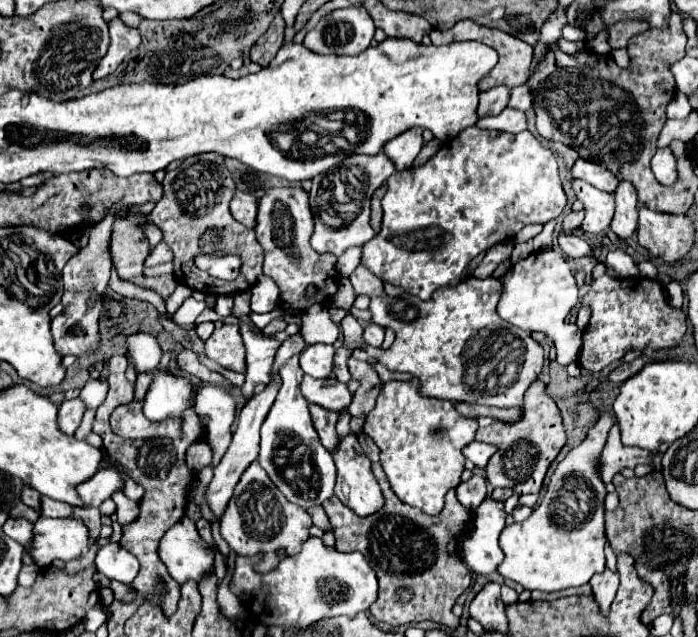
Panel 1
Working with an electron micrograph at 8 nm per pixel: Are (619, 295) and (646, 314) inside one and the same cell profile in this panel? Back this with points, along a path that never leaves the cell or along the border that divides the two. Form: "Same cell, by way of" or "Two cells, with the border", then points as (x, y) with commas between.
Same cell, by way of (634, 304)

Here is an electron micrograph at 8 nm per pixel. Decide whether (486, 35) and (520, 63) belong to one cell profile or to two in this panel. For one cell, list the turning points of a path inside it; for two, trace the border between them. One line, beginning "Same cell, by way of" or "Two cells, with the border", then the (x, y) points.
Same cell, by way of (510, 44)

